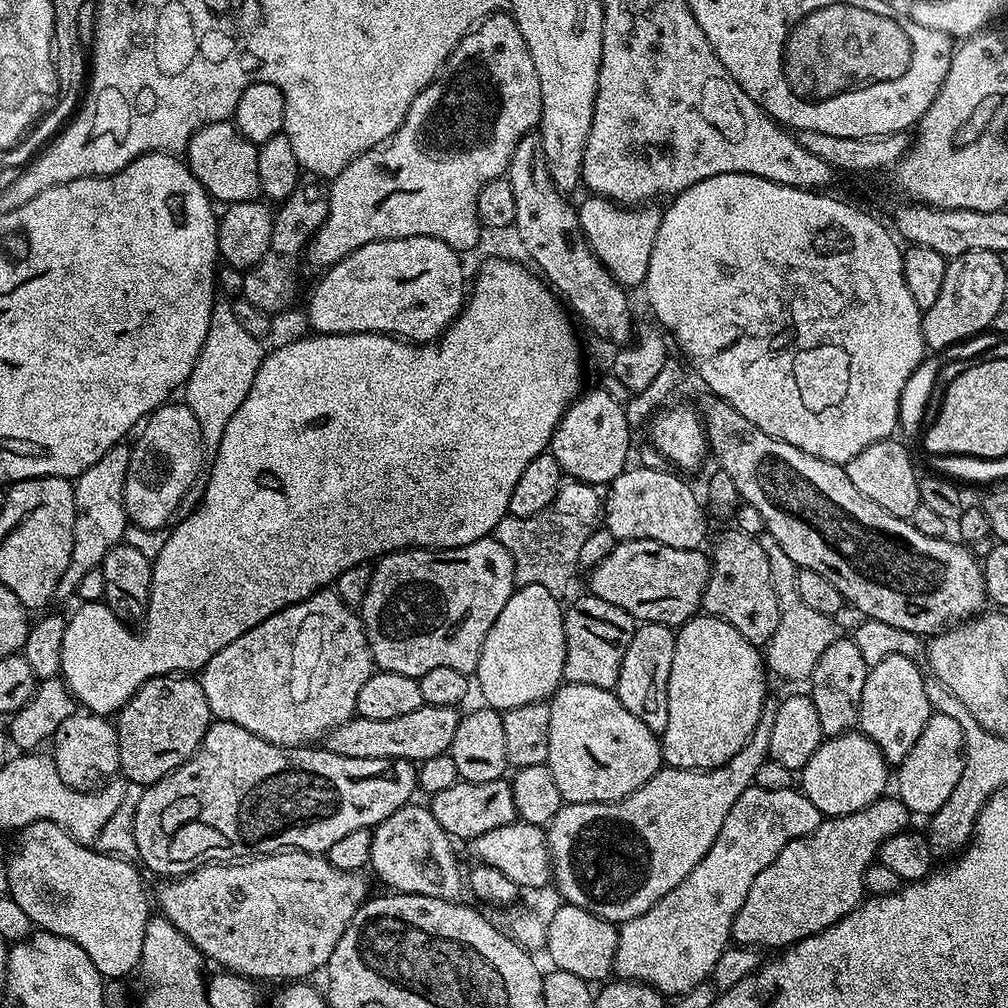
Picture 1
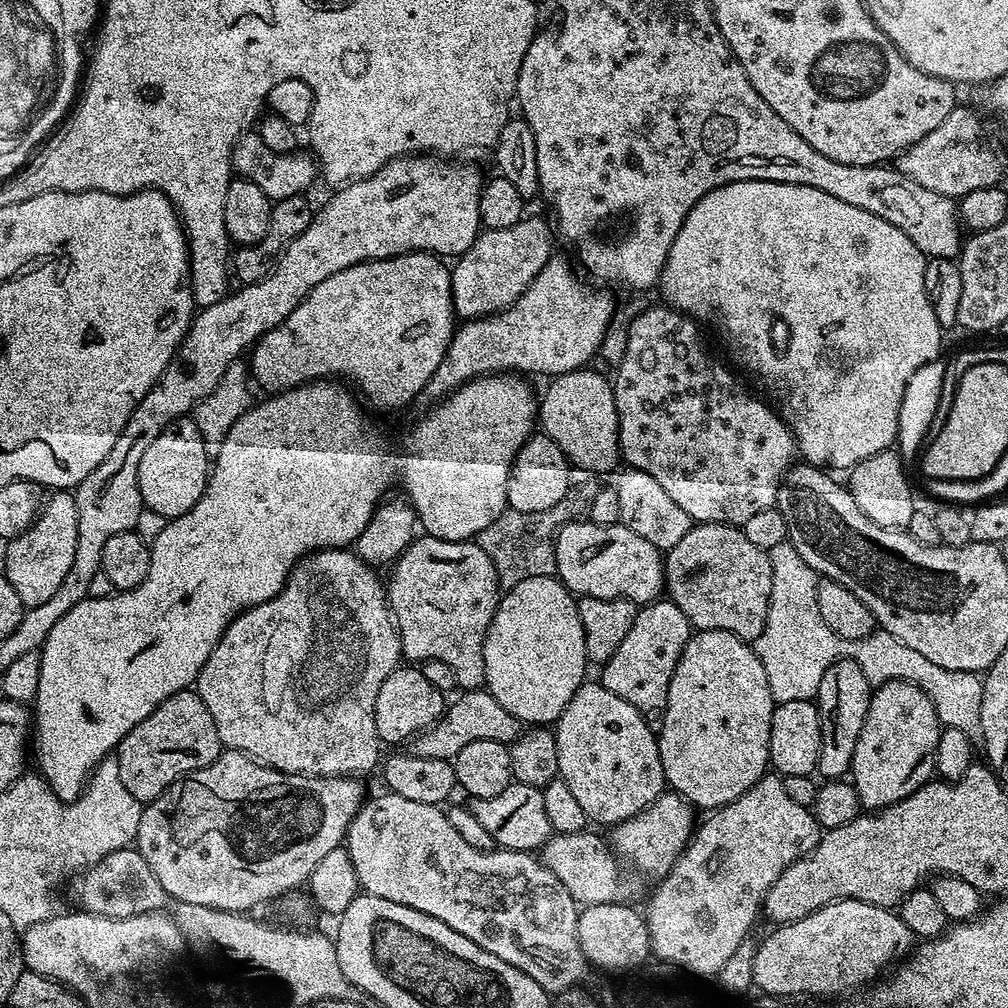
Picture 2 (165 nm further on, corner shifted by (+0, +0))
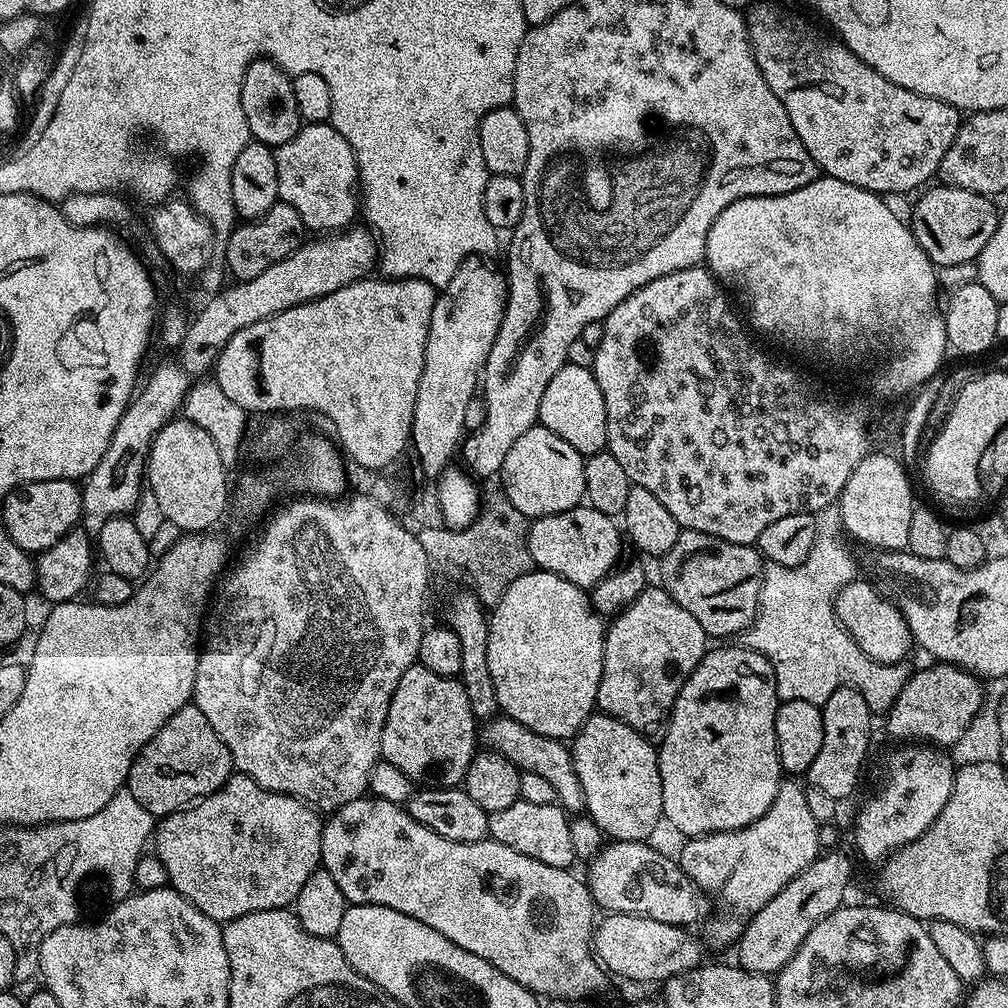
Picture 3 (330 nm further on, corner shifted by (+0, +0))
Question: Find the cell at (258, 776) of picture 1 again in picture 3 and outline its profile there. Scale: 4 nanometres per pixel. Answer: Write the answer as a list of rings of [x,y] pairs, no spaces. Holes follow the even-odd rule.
[[[233,774],[214,794],[195,801],[191,806],[181,808],[179,812],[170,813],[155,825],[154,845],[156,844],[156,848],[154,848],[154,855],[160,859],[162,866],[166,866],[168,884],[174,891],[185,896],[194,906],[198,906],[198,910],[202,910],[202,914],[206,914],[211,920],[227,922],[242,918],[251,912],[261,912],[271,908],[288,908],[295,901],[298,890],[302,890],[306,878],[310,878],[310,874],[321,867],[320,847],[322,846],[323,833],[324,825],[321,813],[311,804],[305,804],[303,800],[296,800],[286,794],[266,790],[262,786],[258,786],[258,782],[254,782],[254,778],[249,776]]]

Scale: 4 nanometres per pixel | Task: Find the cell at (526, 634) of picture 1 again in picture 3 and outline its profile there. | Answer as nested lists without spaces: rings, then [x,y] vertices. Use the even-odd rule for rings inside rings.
[[[533,570],[518,578],[518,582],[510,582],[506,594],[502,594],[488,616],[486,663],[490,666],[490,678],[494,678],[500,712],[522,722],[522,726],[530,726],[534,734],[571,741],[596,708],[598,682],[602,682],[605,631],[605,621],[593,608],[591,595],[566,582],[566,578]]]

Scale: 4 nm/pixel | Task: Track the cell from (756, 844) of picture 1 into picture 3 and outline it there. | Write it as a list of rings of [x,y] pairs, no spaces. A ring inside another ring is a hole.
[[[788,778],[781,783],[770,810],[766,810],[762,818],[750,822],[750,826],[733,832],[712,832],[709,836],[694,836],[683,841],[684,849],[681,850],[680,856],[678,855],[680,869],[711,897],[715,907],[716,904],[720,907],[720,913],[707,921],[708,940],[712,944],[735,945],[744,932],[744,925],[752,919],[752,915],[762,910],[762,906],[766,906],[766,902],[770,902],[770,898],[774,898],[774,894],[778,894],[778,890],[782,890],[786,882],[802,874],[802,870],[806,870],[806,866],[813,864],[821,855],[822,849],[818,842],[820,825],[810,815],[810,810],[806,806],[804,788],[792,780],[795,779]]]

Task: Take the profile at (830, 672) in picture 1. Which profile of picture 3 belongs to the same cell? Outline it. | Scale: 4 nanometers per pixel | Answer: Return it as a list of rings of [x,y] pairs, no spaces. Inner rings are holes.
[[[839,688],[826,698],[822,706],[822,750],[818,750],[818,758],[810,762],[806,773],[811,787],[830,794],[838,802],[844,802],[855,790],[872,744],[872,720],[874,714],[857,688]]]

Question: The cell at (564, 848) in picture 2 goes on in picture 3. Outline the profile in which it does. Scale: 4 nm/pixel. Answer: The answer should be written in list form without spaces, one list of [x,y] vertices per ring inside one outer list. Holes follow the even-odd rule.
[[[612,840],[590,861],[586,883],[597,909],[608,914],[621,912],[681,926],[703,921],[709,915],[709,897],[680,869],[673,857],[671,860],[666,853],[650,845],[643,840]]]

